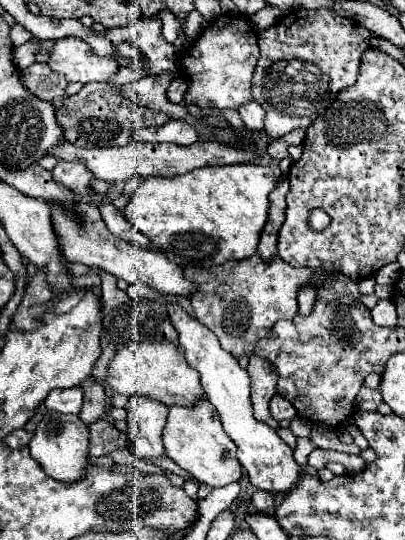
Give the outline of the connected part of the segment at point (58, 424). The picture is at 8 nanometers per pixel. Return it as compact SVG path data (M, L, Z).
M47 413L41 423L37 425L35 437L29 443L31 455L43 467L43 471L59 481L77 481L85 477L87 467L87 451L89 447L89 429L77 415L63 415L63 413Z

